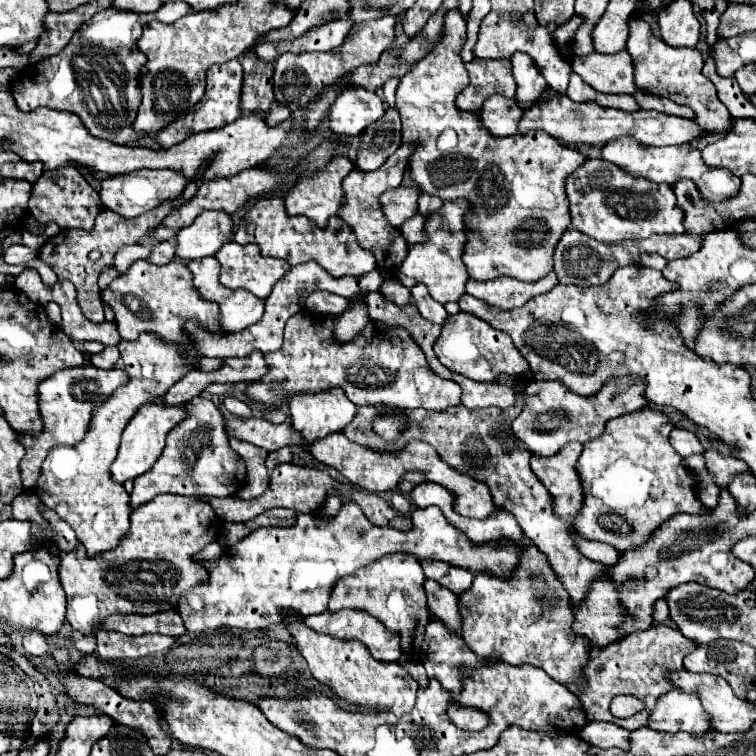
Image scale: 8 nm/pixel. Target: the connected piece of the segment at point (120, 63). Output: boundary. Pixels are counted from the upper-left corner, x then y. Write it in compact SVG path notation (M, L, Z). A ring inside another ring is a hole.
M169 1L159 11L149 15L141 15L135 11L121 11L113 7L99 11L87 23L83 23L83 27L79 27L71 43L59 53L61 59L59 63L81 65L81 69L67 67L67 73L63 77L67 81L53 81L53 67L51 67L53 57L21 69L17 77L11 81L11 95L15 99L17 109L33 111L37 107L49 107L49 109L71 111L81 117L83 125L93 137L107 139L117 145L129 145L133 141L141 141L145 133L135 131L133 121L141 105L139 75L147 63L147 57L137 49L137 39L141 37L141 29L143 29L143 17L159 19L163 23L173 23L187 13L191 13L191 7L185 7L183 1ZM109 51L115 51L115 57L107 57Z

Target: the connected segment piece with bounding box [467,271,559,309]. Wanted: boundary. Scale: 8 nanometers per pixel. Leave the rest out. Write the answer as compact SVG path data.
M549 271L545 277L541 277L537 281L531 281L531 283L501 275L501 277L495 277L491 281L469 279L467 293L485 301L485 303L489 303L489 305L503 307L503 309L513 309L513 307L525 305L535 295L551 291L555 285L559 285L555 271Z

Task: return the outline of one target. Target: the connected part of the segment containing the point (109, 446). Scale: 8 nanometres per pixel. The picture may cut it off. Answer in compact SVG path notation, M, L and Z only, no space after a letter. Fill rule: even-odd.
M141 333L135 341L121 341L117 349L121 357L115 367L123 369L129 381L115 389L115 395L111 395L107 403L95 407L87 435L81 439L81 443L75 447L55 447L49 451L35 487L37 497L73 527L77 539L85 545L87 555L99 555L117 547L119 539L123 539L123 535L129 531L129 493L121 483L111 479L109 471L117 457L119 439L125 425L141 405L159 395L165 395L173 383L177 383L197 365L195 359L183 359L175 343L165 343L155 333Z

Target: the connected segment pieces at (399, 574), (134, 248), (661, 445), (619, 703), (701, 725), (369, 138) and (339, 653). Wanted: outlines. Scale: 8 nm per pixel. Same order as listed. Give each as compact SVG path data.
M391 553L377 559L367 569L359 569L353 575L347 575L335 583L329 599L329 611L339 609L367 609L373 617L383 621L389 631L397 631L401 635L403 651L419 651L423 643L423 633L429 619L427 599L423 589L423 569L421 563L407 553Z
M129 245L129 247L123 247L121 251L115 253L115 259L113 259L113 267L117 271L125 271L127 265L131 265L133 261L137 259L147 259L149 255L149 249L143 247L143 245Z
M639 409L639 411L631 411L631 413L627 413L627 415L621 415L621 417L615 417L615 419L607 421L605 431L603 431L597 439L593 439L593 441L589 441L589 443L585 445L581 457L577 459L577 473L579 473L581 487L583 487L583 505L581 505L581 509L579 509L579 513L577 513L575 521L573 521L573 527L575 527L575 531L579 533L579 537L589 539L589 541L609 543L609 545L613 545L619 553L623 553L623 551L627 551L631 545L639 545L639 543L647 541L647 539L651 537L651 533L653 533L661 523L665 523L665 519L671 519L671 517L677 515L677 513L703 513L703 511L705 511L705 507L699 507L699 499L697 499L697 495L695 495L695 479L691 479L691 471L687 471L687 469L681 465L681 455L675 453L675 449L673 449L671 443L669 443L669 433L671 433L673 427L675 427L675 425L671 423L671 419L669 419L665 413L655 411L655 409Z
M625 695L621 699L613 699L611 701L611 713L619 719L627 719L627 717L633 717L635 713L643 711L645 709L645 703L637 697L631 697L631 695Z
M673 689L657 699L649 715L647 727L651 727L653 731L665 733L685 731L691 735L703 735L713 731L711 717L703 709L699 695L679 689Z
M387 109L383 119L375 121L363 131L355 165L359 171L373 171L381 167L389 155L401 145L401 119L395 109Z
M281 611L281 615L287 631L291 633L299 653L307 661L307 667L311 669L313 677L329 685L341 699L355 705L367 705L373 709L389 709L393 715L407 715L407 711L411 711L411 707L415 705L415 695L419 685L413 677L409 677L409 673L401 663L385 663L373 659L367 647L363 647L363 643L355 639L341 641L317 633L309 629L303 623L303 617L295 611Z

